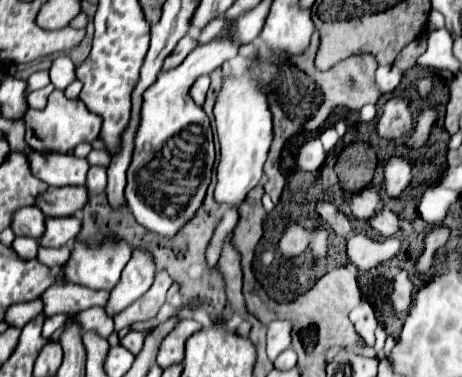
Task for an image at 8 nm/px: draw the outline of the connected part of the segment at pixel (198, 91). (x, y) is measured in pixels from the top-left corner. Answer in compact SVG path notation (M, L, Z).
M201 76L199 80L195 80L193 82L193 86L191 86L191 90L189 90L189 94L191 94L191 98L195 100L195 104L203 104L203 100L205 100L205 94L207 94L207 88L209 88L209 76Z

